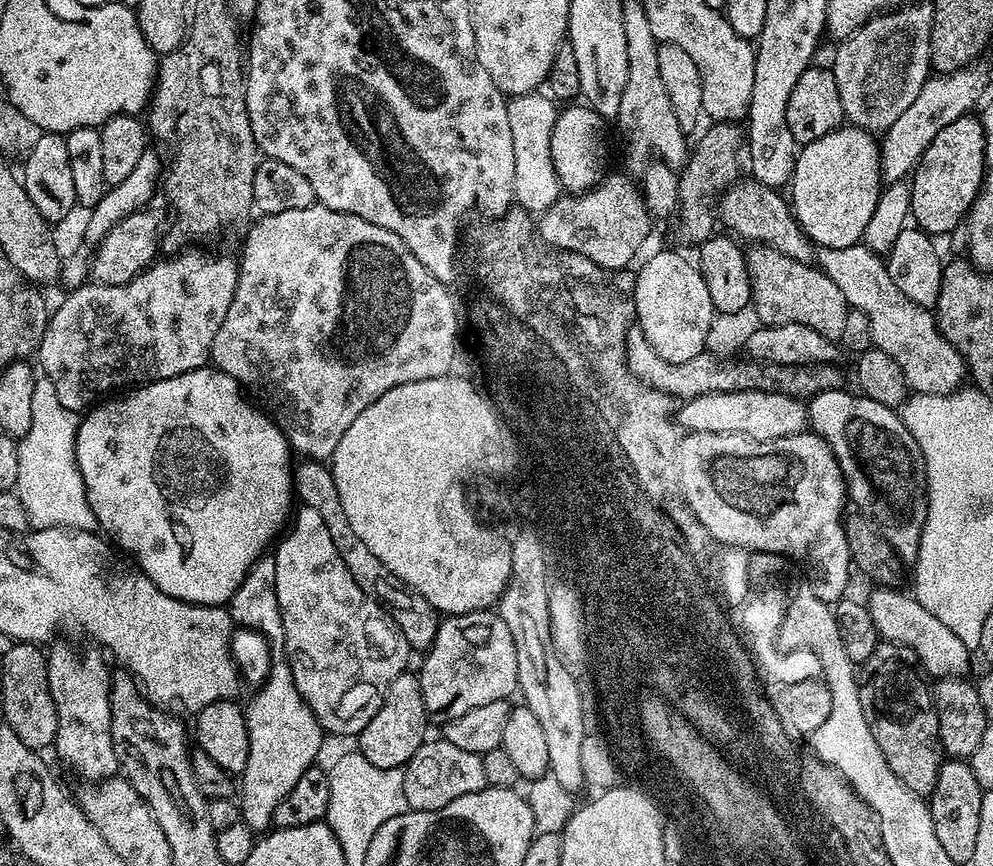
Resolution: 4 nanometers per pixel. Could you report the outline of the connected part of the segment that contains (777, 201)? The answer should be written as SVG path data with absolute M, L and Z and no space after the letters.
M737 179L736 183L731 184L725 192L719 193L719 223L725 224L729 228L725 229L729 233L735 234L741 241L761 242L763 245L786 254L786 258L794 258L798 262L807 264L813 259L814 245L808 235L800 229L796 217L792 215L789 201L785 197L783 200L780 195L779 191L768 188L765 184L759 184L754 179Z

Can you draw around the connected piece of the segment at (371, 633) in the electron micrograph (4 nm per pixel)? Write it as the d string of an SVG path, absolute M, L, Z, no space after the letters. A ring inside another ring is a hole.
M307 506L301 509L300 513L295 513L296 521L295 516L291 521L292 529L290 524L274 548L276 593L284 627L282 648L288 651L286 659L292 665L298 692L314 710L320 727L331 735L333 732L336 736L355 737L366 722L378 714L378 706L382 706L390 682L409 667L410 649L402 630L398 630L386 609L368 596L362 586L354 582L350 570L346 570L346 562L342 562L342 554L338 554L334 541L330 539L330 530L326 530L322 514Z

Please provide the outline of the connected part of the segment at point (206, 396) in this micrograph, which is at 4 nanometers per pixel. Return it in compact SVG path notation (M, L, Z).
M215 366L190 370L190 374L178 374L178 378L166 378L153 384L141 384L115 398L97 403L80 421L80 429L76 435L76 461L78 470L82 474L82 482L86 486L86 498L90 502L90 510L94 510L97 525L101 529L104 527L109 532L107 533L109 537L116 536L115 543L129 552L127 555L135 561L141 572L152 579L154 586L158 586L158 590L170 594L170 598L185 600L188 604L227 605L238 590L238 586L242 586L242 580L253 562L265 555L273 541L281 535L293 511L294 453L288 447L284 431L276 425L275 420L267 412L257 407L245 395L238 381Z

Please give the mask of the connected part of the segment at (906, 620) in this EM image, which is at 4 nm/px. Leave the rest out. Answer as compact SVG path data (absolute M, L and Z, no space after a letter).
M880 586L875 589L877 592L866 600L870 618L874 618L874 626L877 633L889 644L901 644L912 648L914 654L920 660L925 673L932 678L943 678L945 676L967 677L968 656L970 649L954 634L948 626L938 622L926 606L922 606L916 600L915 595L904 592L895 592L897 589L892 586Z

